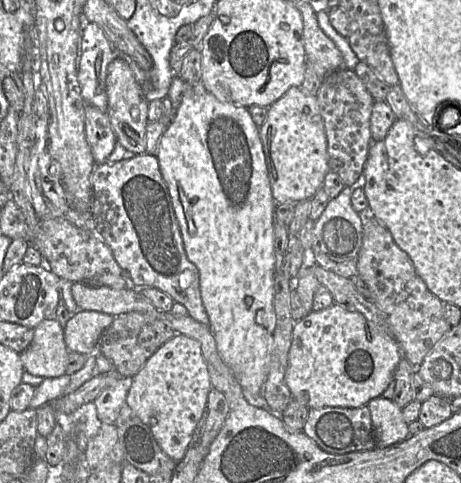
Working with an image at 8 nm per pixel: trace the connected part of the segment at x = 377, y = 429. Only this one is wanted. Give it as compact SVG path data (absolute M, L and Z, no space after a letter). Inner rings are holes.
M381 395L367 403L376 447L385 448L406 439L410 434L402 416L402 408Z

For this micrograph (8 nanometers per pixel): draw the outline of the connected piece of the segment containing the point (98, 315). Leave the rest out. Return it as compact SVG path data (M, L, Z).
M79 311L67 322L64 339L68 350L89 355L97 351L99 339L115 316L98 311Z

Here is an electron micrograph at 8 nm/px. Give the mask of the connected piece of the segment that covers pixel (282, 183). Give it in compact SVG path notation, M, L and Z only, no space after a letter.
M301 87L290 88L268 107L268 116L259 133L275 202L297 203L312 199L330 171L325 125L317 96L306 94Z

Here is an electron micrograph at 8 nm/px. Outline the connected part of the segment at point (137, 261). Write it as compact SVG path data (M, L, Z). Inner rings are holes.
M143 153L127 160L98 164L91 174L91 187L93 229L109 246L122 270L130 273L130 284L137 289L153 287L163 291L184 305L191 318L208 326L209 318L200 293L199 271L186 256L157 157ZM187 269L193 272L193 280L188 288L181 289L179 277Z

